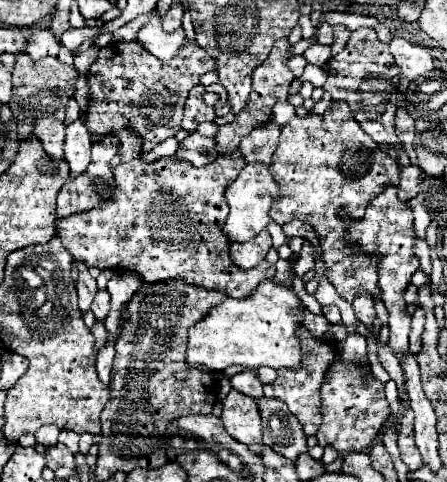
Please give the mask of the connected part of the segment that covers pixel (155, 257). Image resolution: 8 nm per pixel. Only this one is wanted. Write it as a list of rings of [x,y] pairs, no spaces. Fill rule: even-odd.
[[[240,152],[219,155],[204,168],[196,168],[186,160],[176,160],[174,156],[154,162],[146,162],[142,156],[136,156],[130,162],[122,162],[114,168],[116,190],[112,198],[100,202],[88,212],[62,218],[56,226],[56,234],[62,238],[74,260],[84,260],[88,266],[96,266],[100,270],[126,270],[146,282],[184,278],[188,284],[218,288],[228,292],[232,298],[246,298],[264,278],[273,278],[276,267],[264,260],[252,270],[240,270],[228,254],[230,238],[222,232],[222,222],[228,216],[224,190],[236,180],[236,174],[240,174],[244,164],[246,162]]]

